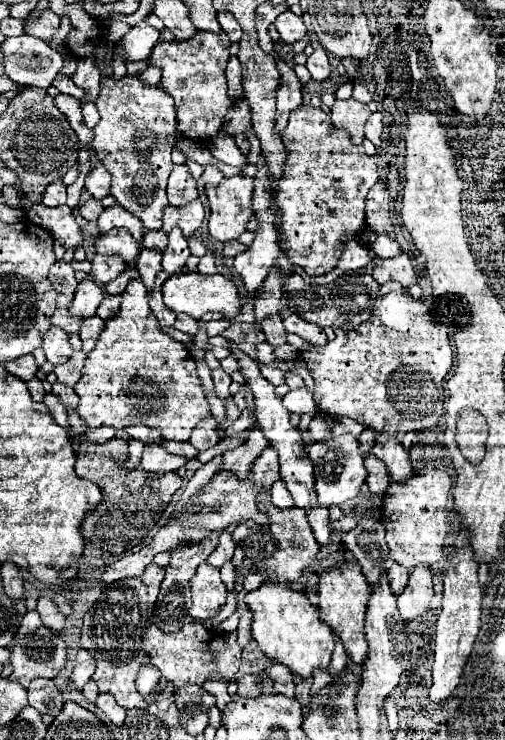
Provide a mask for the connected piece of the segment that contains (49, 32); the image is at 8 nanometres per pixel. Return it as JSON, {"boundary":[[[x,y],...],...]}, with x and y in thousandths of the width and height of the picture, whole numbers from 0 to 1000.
{"boundary":[[[101,12],[81,15],[81,20],[73,26],[53,26],[50,28],[50,45],[65,47],[65,50],[77,50],[85,55],[101,55],[113,36],[117,36],[117,23]]]}

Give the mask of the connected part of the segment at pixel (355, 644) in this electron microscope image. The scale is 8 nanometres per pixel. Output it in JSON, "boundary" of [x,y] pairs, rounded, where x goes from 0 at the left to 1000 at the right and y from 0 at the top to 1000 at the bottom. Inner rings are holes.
{"boundary":[[[675,761],[663,766],[651,766],[636,782],[632,782],[632,828],[636,839],[644,839],[679,866],[679,874],[699,896],[719,896],[727,891],[727,866],[723,866],[723,823],[727,809],[735,801],[735,793],[715,774],[715,766],[707,761]]]}

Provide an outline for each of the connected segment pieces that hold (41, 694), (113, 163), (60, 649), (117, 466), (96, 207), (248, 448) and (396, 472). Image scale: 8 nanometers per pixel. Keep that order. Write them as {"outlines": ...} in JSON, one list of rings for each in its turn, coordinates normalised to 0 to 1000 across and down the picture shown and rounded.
{"outlines":[[[[61,926],[53,936],[57,936],[57,953],[69,955],[81,966],[109,969],[125,958],[125,939],[105,926],[101,928]]],[[[188,85],[188,88],[200,96],[200,123],[188,136],[200,164],[184,174],[184,199],[188,199],[192,215],[204,218],[208,228],[220,234],[220,264],[232,269],[236,277],[244,277],[251,285],[275,293],[291,312],[319,309],[323,282],[335,274],[327,253],[331,253],[331,239],[343,228],[339,204],[350,191],[350,158],[347,158],[343,131],[335,131],[335,126],[327,126],[319,118],[287,115],[279,109],[279,99],[228,107],[220,91],[208,91],[200,85]]],[[[85,847],[77,855],[42,861],[22,877],[18,896],[26,899],[18,918],[38,920],[46,928],[57,928],[73,915],[109,918],[133,896],[133,872],[113,855]]],[[[216,593],[208,599],[164,596],[152,607],[149,639],[160,647],[184,650],[196,655],[204,674],[192,688],[180,688],[160,707],[160,723],[172,736],[212,745],[220,750],[244,750],[267,736],[275,736],[291,720],[319,701],[327,685],[335,682],[347,664],[358,658],[358,645],[350,639],[287,639],[275,628],[251,631],[255,618],[253,599],[244,593]]],[[[176,269],[172,274],[164,274],[164,277],[156,280],[160,293],[164,293],[164,296],[172,296],[172,299],[192,296],[200,285],[204,285],[204,277],[200,277],[200,272],[192,272],[192,269]]],[[[505,574],[501,580],[493,580],[493,596],[473,601],[461,609],[450,609],[442,618],[442,634],[457,634],[473,642],[473,647],[485,647],[501,623],[513,618],[513,612],[533,604],[533,599],[525,596],[525,588],[517,585],[513,574]]],[[[750,586],[743,596],[743,604],[735,607],[735,612],[747,615],[766,628],[774,639],[774,650],[798,650],[818,642],[810,612],[802,609],[790,589]]]]}

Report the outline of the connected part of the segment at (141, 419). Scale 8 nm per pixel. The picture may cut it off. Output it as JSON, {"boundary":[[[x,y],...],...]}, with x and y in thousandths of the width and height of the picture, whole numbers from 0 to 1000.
{"boundary":[[[263,377],[240,399],[236,423],[208,434],[208,445],[200,447],[188,472],[172,480],[164,509],[152,515],[145,526],[156,534],[152,558],[176,580],[192,580],[204,574],[244,580],[263,572],[283,572],[291,577],[315,580],[335,596],[374,596],[386,574],[398,566],[418,564],[414,545],[402,534],[398,515],[390,509],[386,485],[362,464],[315,447],[315,434],[291,412],[291,391],[279,382],[279,377]]]}

